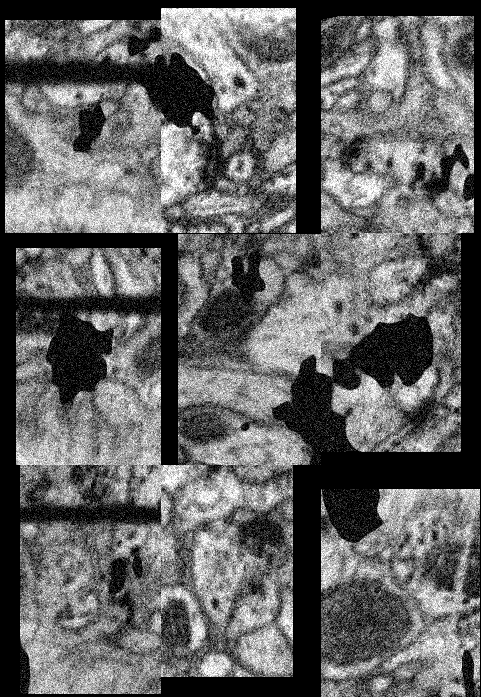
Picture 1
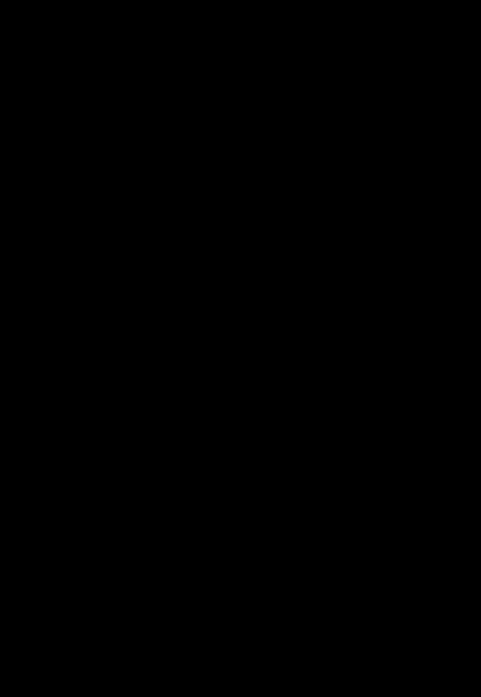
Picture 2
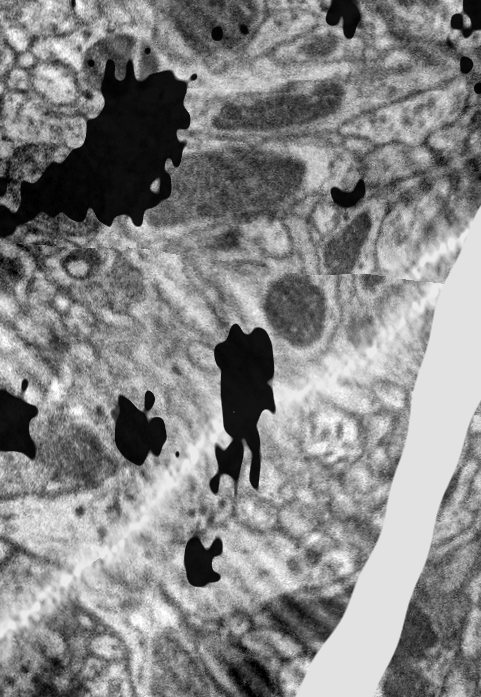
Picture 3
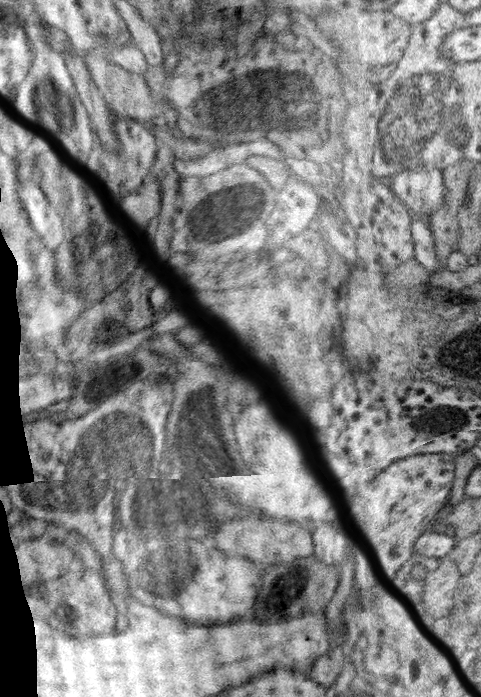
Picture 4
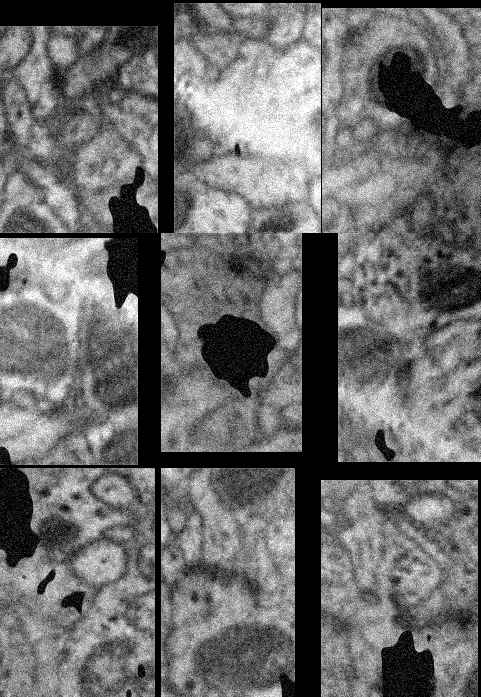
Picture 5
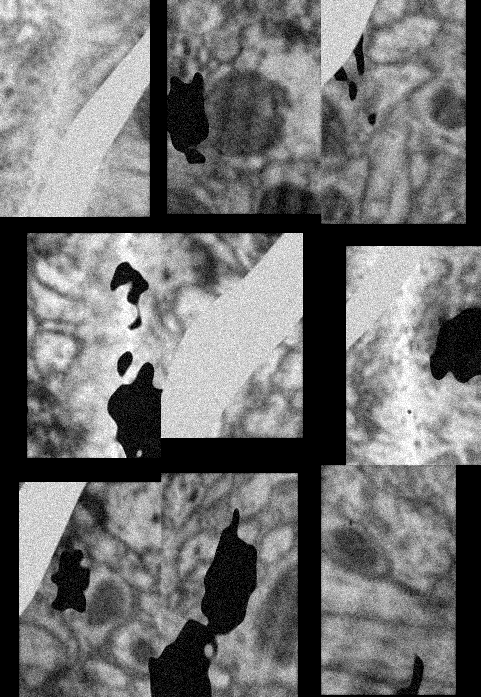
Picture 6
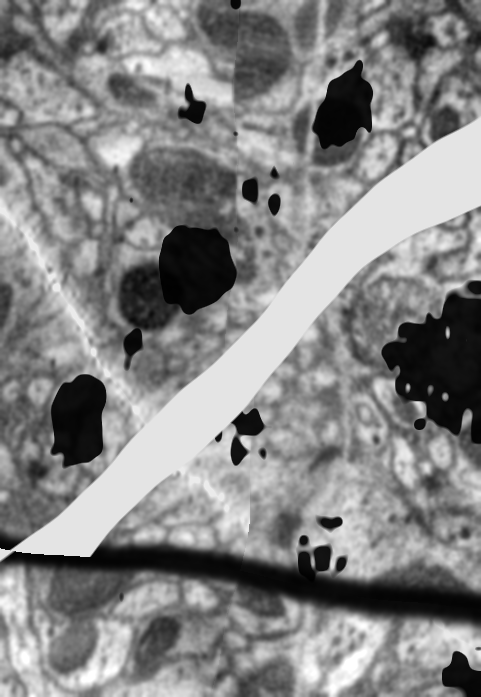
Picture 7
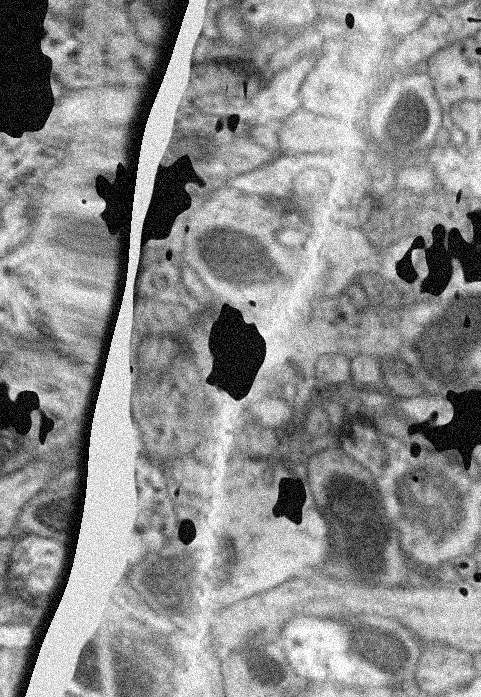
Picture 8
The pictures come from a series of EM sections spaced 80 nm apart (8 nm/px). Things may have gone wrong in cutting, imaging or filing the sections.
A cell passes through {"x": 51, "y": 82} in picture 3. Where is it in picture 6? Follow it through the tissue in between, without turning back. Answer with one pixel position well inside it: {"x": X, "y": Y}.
{"x": 55, "y": 352}

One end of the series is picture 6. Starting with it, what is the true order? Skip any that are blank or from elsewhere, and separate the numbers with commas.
6, 1, 8, 5, 4, 7, 3

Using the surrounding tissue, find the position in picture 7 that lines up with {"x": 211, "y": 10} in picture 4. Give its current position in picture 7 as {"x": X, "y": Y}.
{"x": 164, "y": 74}

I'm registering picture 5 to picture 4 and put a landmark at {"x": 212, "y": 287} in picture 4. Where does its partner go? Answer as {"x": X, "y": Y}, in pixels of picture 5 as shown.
{"x": 394, "y": 153}

